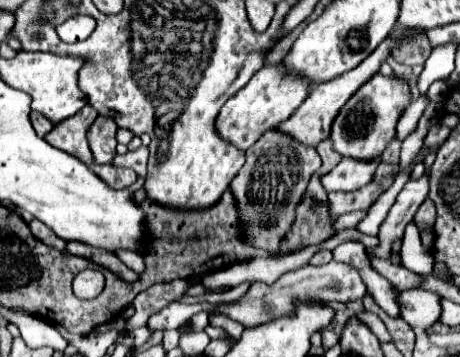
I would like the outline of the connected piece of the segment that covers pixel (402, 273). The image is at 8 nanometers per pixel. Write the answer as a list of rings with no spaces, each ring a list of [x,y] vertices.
[[[373,257],[370,259],[372,267],[378,269],[380,275],[388,277],[398,291],[406,291],[406,289],[414,289],[418,287],[424,279],[416,273],[412,273],[410,269],[406,269],[404,265],[396,265],[390,259],[380,259],[380,257]]]

